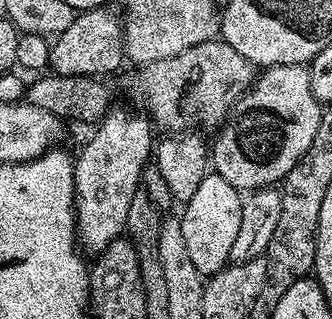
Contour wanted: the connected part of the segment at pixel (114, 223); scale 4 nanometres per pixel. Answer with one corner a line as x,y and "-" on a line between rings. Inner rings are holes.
113,107
103,120
95,125
96,133
89,138
75,157
74,190
76,191
76,235
78,244
85,253
99,254
110,242
121,239
126,232
126,214
130,214
130,202
141,188
140,175
144,172
144,163
149,163
154,148
154,125
147,115
139,111
127,112
124,108

